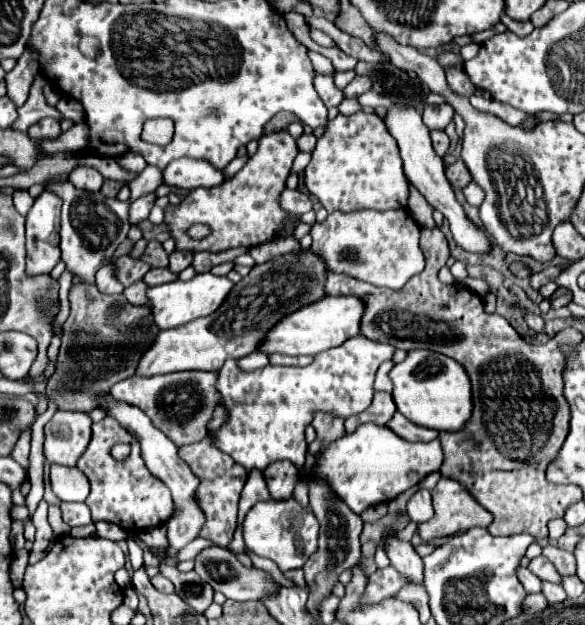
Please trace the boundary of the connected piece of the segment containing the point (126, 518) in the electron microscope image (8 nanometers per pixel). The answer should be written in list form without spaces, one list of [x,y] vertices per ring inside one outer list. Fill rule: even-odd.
[[[105,417],[99,423],[93,423],[93,439],[87,447],[87,451],[79,457],[77,469],[81,469],[89,483],[91,483],[91,493],[85,499],[85,505],[91,511],[93,523],[97,521],[107,521],[119,525],[123,531],[137,535],[141,531],[147,531],[149,527],[163,525],[173,511],[171,503],[171,493],[167,487],[149,473],[143,457],[141,457],[141,447],[139,441],[119,423],[115,423],[113,417]],[[117,443],[129,443],[131,445],[131,455],[127,461],[117,463],[109,451]]]

